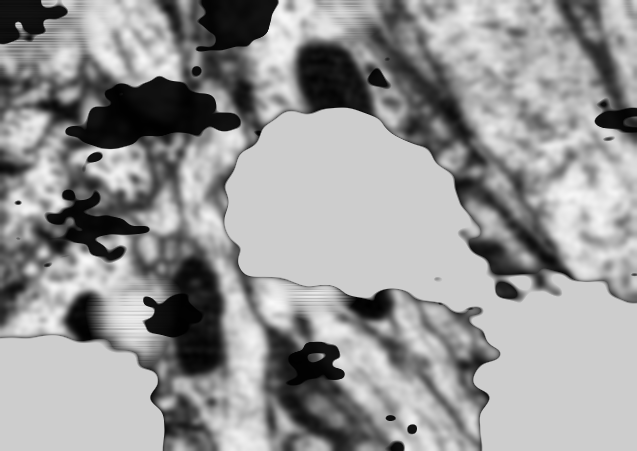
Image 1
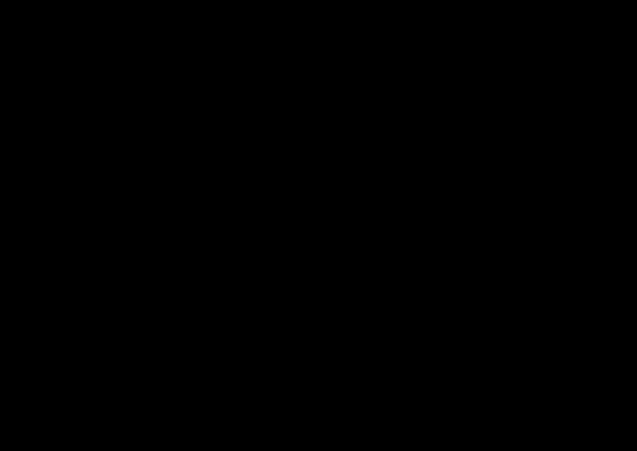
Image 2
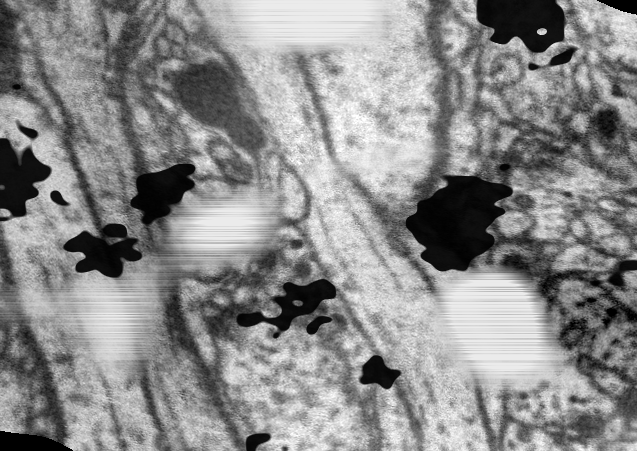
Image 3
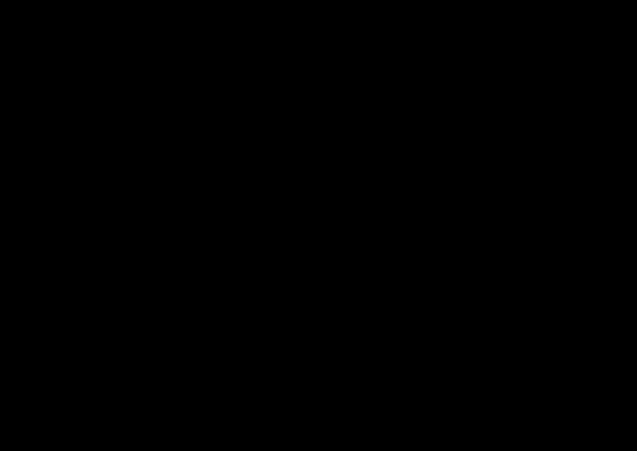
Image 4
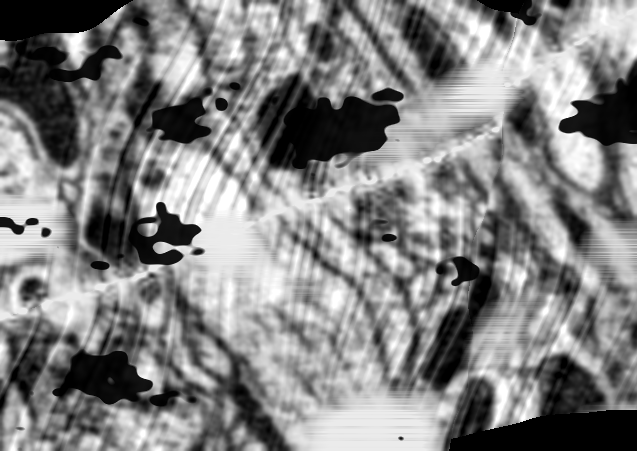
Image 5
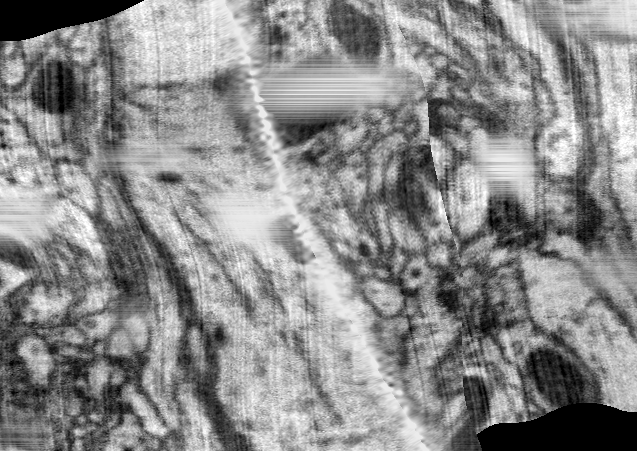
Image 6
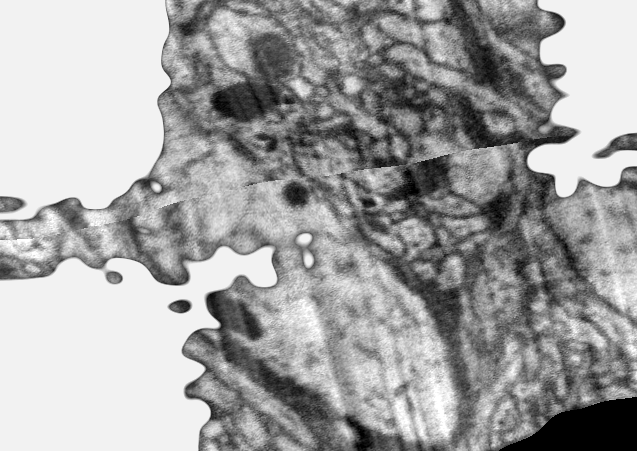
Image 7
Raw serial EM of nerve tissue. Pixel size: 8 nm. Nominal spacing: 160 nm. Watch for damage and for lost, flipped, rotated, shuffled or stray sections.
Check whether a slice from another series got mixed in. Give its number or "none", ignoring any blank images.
none

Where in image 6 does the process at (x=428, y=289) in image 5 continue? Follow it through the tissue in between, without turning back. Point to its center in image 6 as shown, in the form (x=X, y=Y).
(x=393, y=329)

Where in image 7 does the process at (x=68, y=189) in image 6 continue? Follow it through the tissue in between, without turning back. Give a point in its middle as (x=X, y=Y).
(x=51, y=224)

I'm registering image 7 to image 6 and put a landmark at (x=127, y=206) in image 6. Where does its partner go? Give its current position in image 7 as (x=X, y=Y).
(x=144, y=240)

